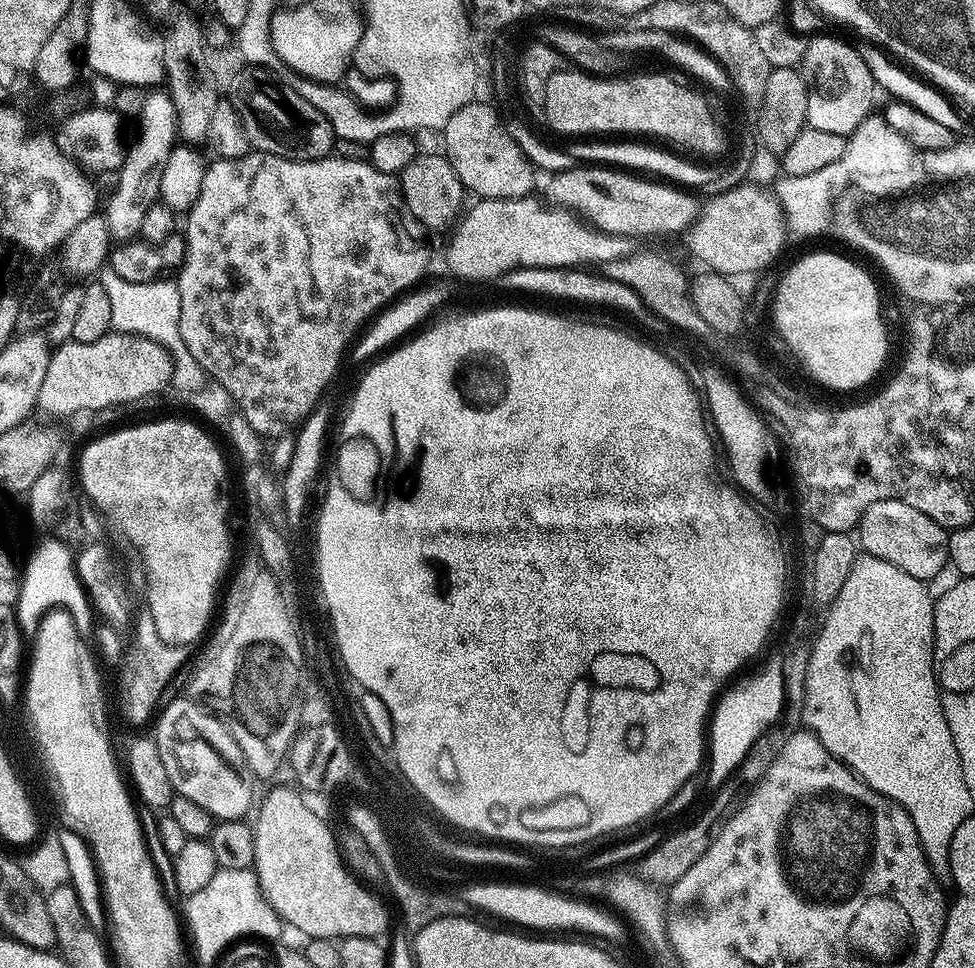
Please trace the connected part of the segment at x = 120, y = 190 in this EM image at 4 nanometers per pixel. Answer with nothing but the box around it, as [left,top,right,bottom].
[104,88,177,239]

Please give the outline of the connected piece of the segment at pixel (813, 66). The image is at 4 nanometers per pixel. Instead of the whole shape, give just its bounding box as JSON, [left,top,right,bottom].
[802,34,878,138]

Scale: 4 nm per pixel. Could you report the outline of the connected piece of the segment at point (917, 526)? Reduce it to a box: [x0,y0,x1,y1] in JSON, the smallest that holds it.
[858,500,949,582]

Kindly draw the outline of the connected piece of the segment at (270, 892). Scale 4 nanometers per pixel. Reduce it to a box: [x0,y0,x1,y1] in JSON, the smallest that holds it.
[254,787,388,940]

